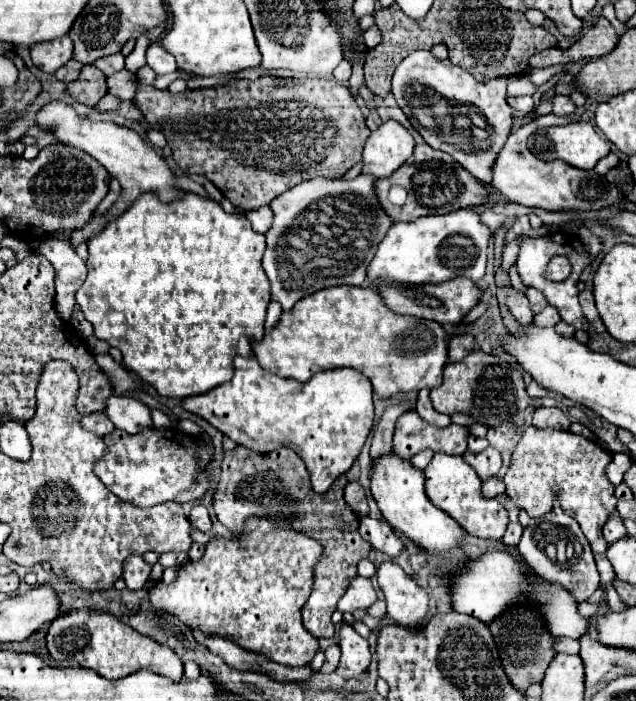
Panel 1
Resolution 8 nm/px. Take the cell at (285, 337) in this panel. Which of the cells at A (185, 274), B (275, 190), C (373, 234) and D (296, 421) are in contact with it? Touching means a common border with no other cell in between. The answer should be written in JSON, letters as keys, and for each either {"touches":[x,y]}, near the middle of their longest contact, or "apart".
{"A":{"touches":[257,341]},"B":"apart","C":{"touches":[320,289]},"D":{"touches":[315,374]}}

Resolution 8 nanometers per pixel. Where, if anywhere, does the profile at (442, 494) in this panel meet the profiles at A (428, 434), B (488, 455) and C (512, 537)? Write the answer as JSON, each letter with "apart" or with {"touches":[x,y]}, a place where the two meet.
{"A":{"touches":[448,453]},"B":{"touches":[471,467]},"C":{"touches":[505,530]}}

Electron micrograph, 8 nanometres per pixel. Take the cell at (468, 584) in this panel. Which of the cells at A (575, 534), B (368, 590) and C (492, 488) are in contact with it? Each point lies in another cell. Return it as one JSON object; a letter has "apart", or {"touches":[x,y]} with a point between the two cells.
{"A":{"touches":[557,583]},"B":"apart","C":"apart"}

